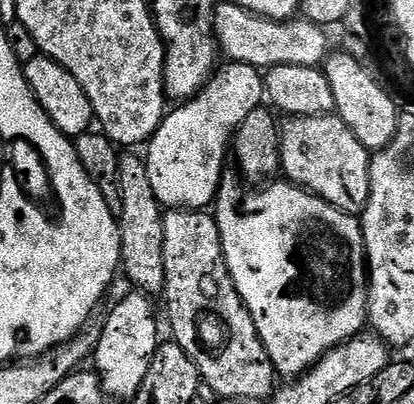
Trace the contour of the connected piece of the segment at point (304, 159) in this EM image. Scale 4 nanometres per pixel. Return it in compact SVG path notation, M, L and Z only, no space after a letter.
M337 114L295 116L281 129L281 156L285 179L324 198L341 212L361 214L370 193L371 153Z

